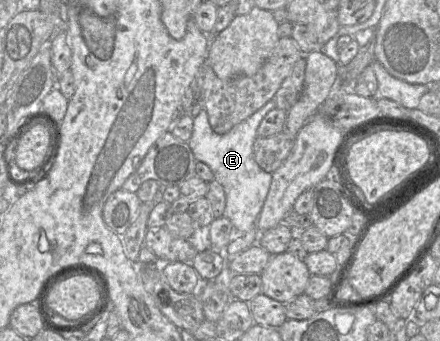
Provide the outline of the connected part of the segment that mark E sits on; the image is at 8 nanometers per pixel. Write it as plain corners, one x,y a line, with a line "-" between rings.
272,99
225,134
217,134
212,130
205,110
194,118
193,133
188,143
198,162
208,165
214,174
214,179
223,186
226,194
223,216
231,221
235,234
246,233
257,226
271,186
272,174
261,169
256,163
253,145
258,138
257,129
262,119
275,108
276,104

